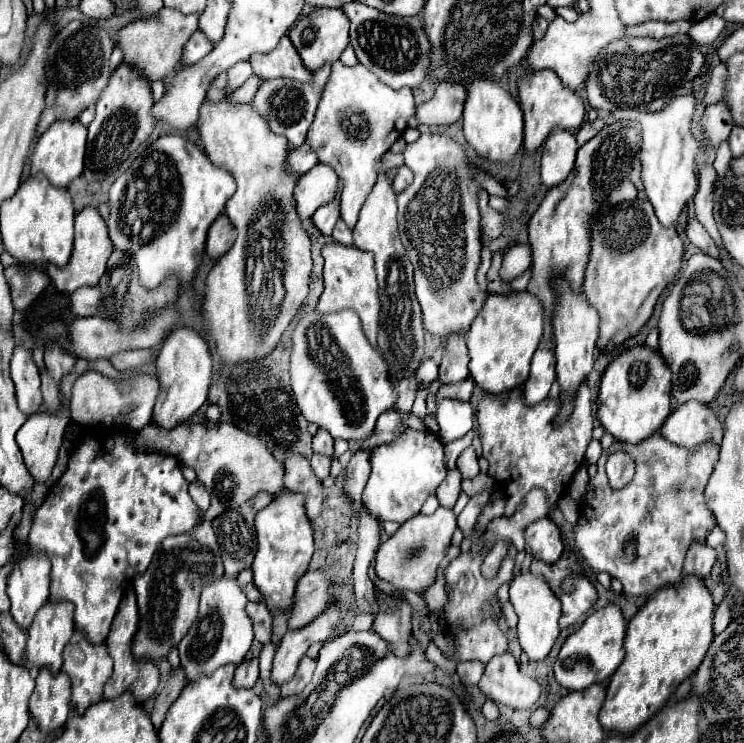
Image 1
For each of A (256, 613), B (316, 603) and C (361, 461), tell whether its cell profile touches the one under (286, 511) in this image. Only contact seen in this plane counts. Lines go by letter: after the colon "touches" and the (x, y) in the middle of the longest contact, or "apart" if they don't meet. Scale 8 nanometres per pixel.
A: touches (267, 606)
B: touches (295, 590)
C: apart

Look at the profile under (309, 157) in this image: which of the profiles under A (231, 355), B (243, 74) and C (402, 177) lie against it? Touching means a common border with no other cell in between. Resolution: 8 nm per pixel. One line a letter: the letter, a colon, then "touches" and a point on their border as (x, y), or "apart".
A: touches (288, 167)
B: apart
C: apart

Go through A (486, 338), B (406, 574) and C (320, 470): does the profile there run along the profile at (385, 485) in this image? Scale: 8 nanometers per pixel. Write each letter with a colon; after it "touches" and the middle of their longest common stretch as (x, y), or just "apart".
A: apart
B: touches (410, 517)
C: apart

